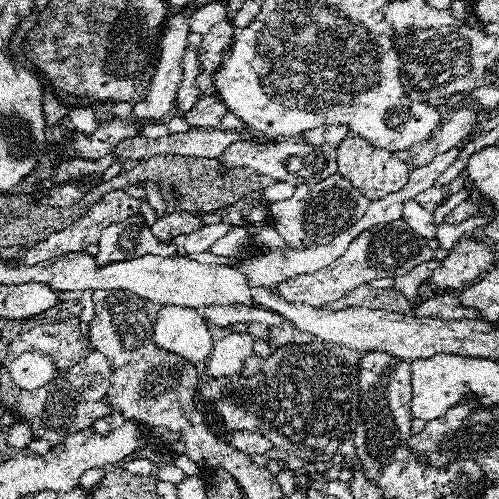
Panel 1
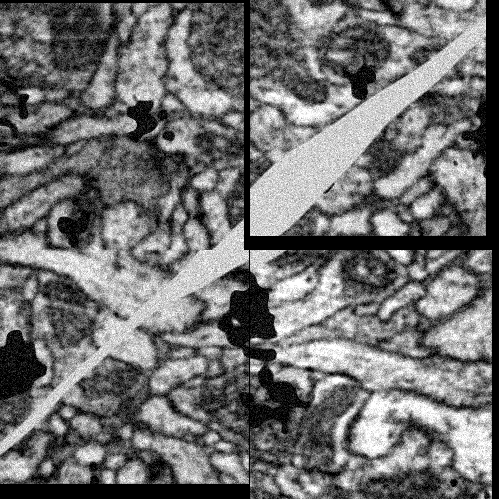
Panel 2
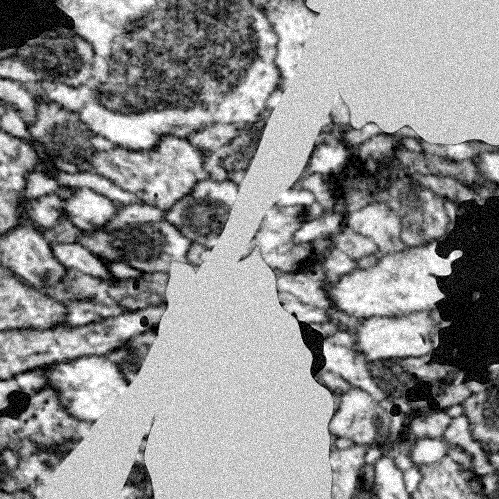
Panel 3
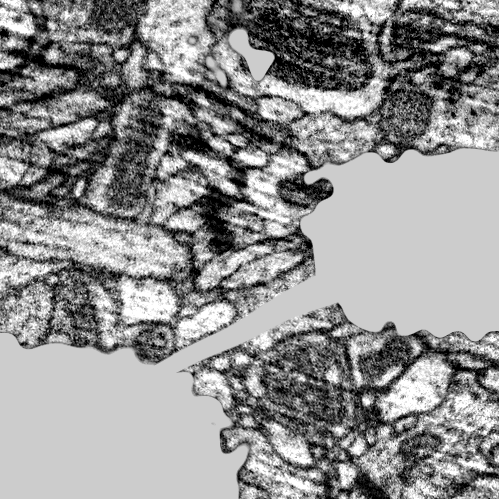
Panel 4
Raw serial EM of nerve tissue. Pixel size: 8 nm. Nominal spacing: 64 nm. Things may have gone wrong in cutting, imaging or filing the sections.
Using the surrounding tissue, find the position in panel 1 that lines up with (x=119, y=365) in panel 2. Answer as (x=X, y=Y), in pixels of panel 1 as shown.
(x=174, y=356)

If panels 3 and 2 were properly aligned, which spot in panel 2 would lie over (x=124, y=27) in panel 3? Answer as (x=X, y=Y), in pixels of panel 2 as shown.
(x=293, y=19)

